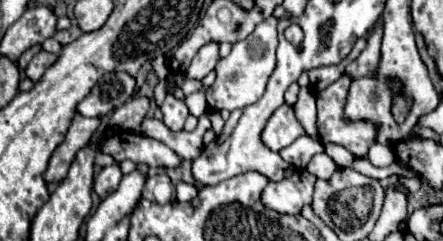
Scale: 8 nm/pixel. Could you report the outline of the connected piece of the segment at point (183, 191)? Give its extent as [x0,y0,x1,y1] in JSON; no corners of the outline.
[176,183,198,203]

